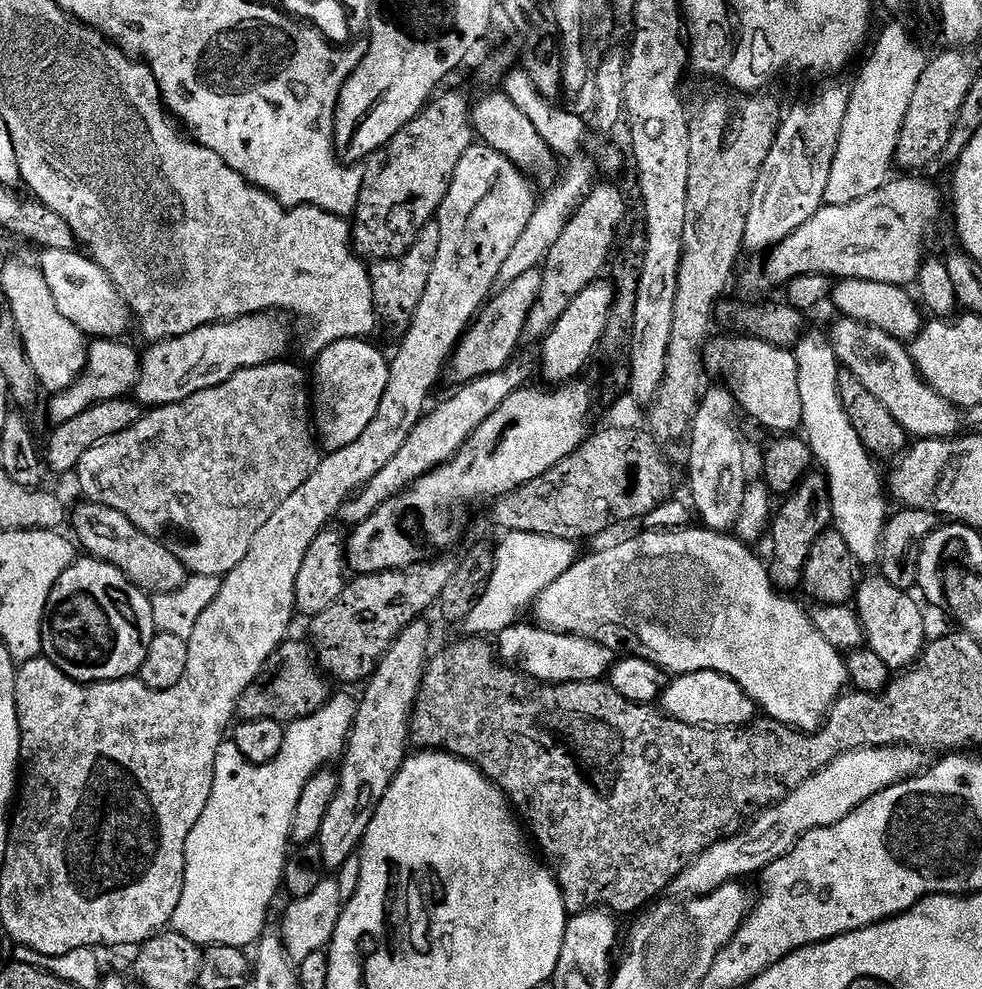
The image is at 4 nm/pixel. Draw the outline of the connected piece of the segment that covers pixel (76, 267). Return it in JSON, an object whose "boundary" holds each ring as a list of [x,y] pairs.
{"boundary":[[[46,249],[39,255],[40,273],[46,278],[46,286],[50,286],[50,294],[54,294],[54,302],[58,302],[58,310],[62,310],[62,318],[70,318],[70,322],[74,322],[74,326],[78,326],[78,330],[82,330],[85,337],[88,338],[119,341],[121,338],[127,337],[124,335],[127,334],[128,327],[133,327],[134,324],[132,310],[124,295],[116,288],[116,283],[101,270],[93,257],[80,250]]]}

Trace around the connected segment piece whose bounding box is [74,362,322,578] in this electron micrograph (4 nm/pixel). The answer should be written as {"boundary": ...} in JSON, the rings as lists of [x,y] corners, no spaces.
{"boundary":[[[273,362],[263,364],[257,368],[244,368],[238,374],[231,376],[226,382],[214,386],[210,390],[202,390],[190,398],[177,404],[167,404],[165,408],[154,408],[145,411],[137,424],[130,426],[130,430],[122,430],[122,434],[114,434],[103,440],[94,450],[86,450],[82,454],[82,462],[78,462],[74,476],[80,479],[80,488],[85,492],[87,499],[94,504],[104,504],[107,508],[118,510],[136,528],[142,529],[145,534],[156,540],[161,540],[168,549],[175,554],[185,569],[193,576],[208,575],[225,577],[246,558],[250,546],[254,542],[254,534],[266,526],[267,520],[314,474],[322,459],[321,449],[318,447],[318,436],[314,431],[314,416],[310,411],[310,376],[303,372],[296,364]]]}

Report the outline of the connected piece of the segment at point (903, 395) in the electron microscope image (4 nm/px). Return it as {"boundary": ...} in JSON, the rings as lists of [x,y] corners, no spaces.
{"boundary":[[[840,318],[837,321],[830,334],[836,359],[854,374],[854,378],[858,378],[858,382],[862,382],[862,386],[866,386],[866,390],[870,390],[870,394],[878,398],[878,402],[882,402],[882,406],[886,406],[886,410],[890,410],[892,417],[903,426],[909,437],[935,440],[952,438],[959,433],[956,431],[960,428],[961,409],[938,395],[918,375],[905,341],[857,320]]]}

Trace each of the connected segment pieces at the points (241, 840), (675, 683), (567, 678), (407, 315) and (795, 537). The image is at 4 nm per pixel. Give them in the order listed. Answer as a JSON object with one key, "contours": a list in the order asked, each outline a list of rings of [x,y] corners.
{"contours":[[[[333,695],[327,704],[323,704],[314,715],[307,716],[304,720],[295,720],[293,724],[287,725],[284,730],[284,741],[282,750],[276,760],[269,764],[251,764],[249,760],[238,750],[234,742],[225,742],[220,745],[218,758],[214,762],[214,782],[210,790],[210,798],[206,802],[206,810],[202,810],[202,818],[198,818],[198,826],[190,830],[190,838],[186,838],[186,854],[184,855],[184,885],[182,886],[182,898],[178,898],[178,910],[174,910],[174,918],[171,927],[182,938],[190,938],[190,942],[201,946],[219,946],[221,948],[242,948],[247,949],[255,945],[260,937],[264,935],[268,924],[268,911],[276,900],[276,891],[279,893],[284,879],[284,865],[288,863],[290,855],[290,841],[292,839],[292,819],[294,818],[294,806],[298,806],[298,798],[302,798],[302,790],[306,782],[321,768],[331,765],[331,760],[339,761],[345,753],[345,745],[355,725],[355,716],[358,700],[354,696]]],[[[686,672],[677,675],[665,688],[658,701],[664,707],[663,715],[669,720],[681,720],[695,728],[715,728],[717,730],[740,730],[757,719],[756,704],[730,678],[717,672]]],[[[517,622],[499,632],[498,656],[503,663],[519,670],[523,675],[539,682],[545,686],[557,684],[583,684],[585,682],[600,682],[600,679],[609,675],[614,664],[614,657],[608,648],[595,644],[595,639],[586,636],[567,636],[564,632],[554,632],[550,628],[535,626],[531,628],[528,624]]],[[[433,222],[421,232],[415,246],[405,256],[400,257],[395,266],[385,266],[380,262],[371,265],[372,304],[383,323],[385,320],[390,327],[400,328],[399,330],[407,330],[412,324],[412,316],[418,310],[418,302],[422,302],[422,296],[430,286],[430,274],[438,258],[439,241],[440,225]]],[[[812,470],[801,481],[799,485],[787,496],[783,497],[784,504],[775,509],[774,515],[770,521],[770,540],[772,536],[772,560],[768,564],[768,572],[772,575],[772,585],[778,590],[788,590],[784,588],[800,588],[804,582],[804,571],[806,570],[806,562],[810,558],[810,550],[814,546],[814,542],[818,542],[818,538],[823,532],[829,531],[832,524],[832,499],[830,498],[830,490],[828,489],[828,477],[819,471]]]]}

